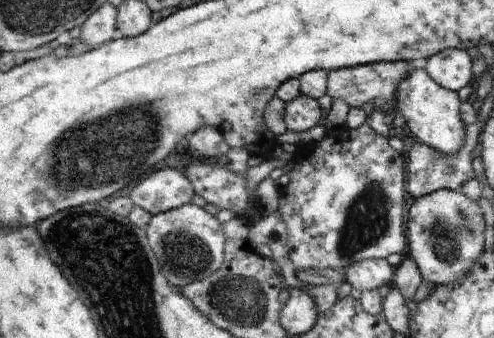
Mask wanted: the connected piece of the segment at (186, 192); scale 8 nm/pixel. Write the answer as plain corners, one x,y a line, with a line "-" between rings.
174,168
156,170
136,185
129,196
136,206
156,215
190,204
191,180

